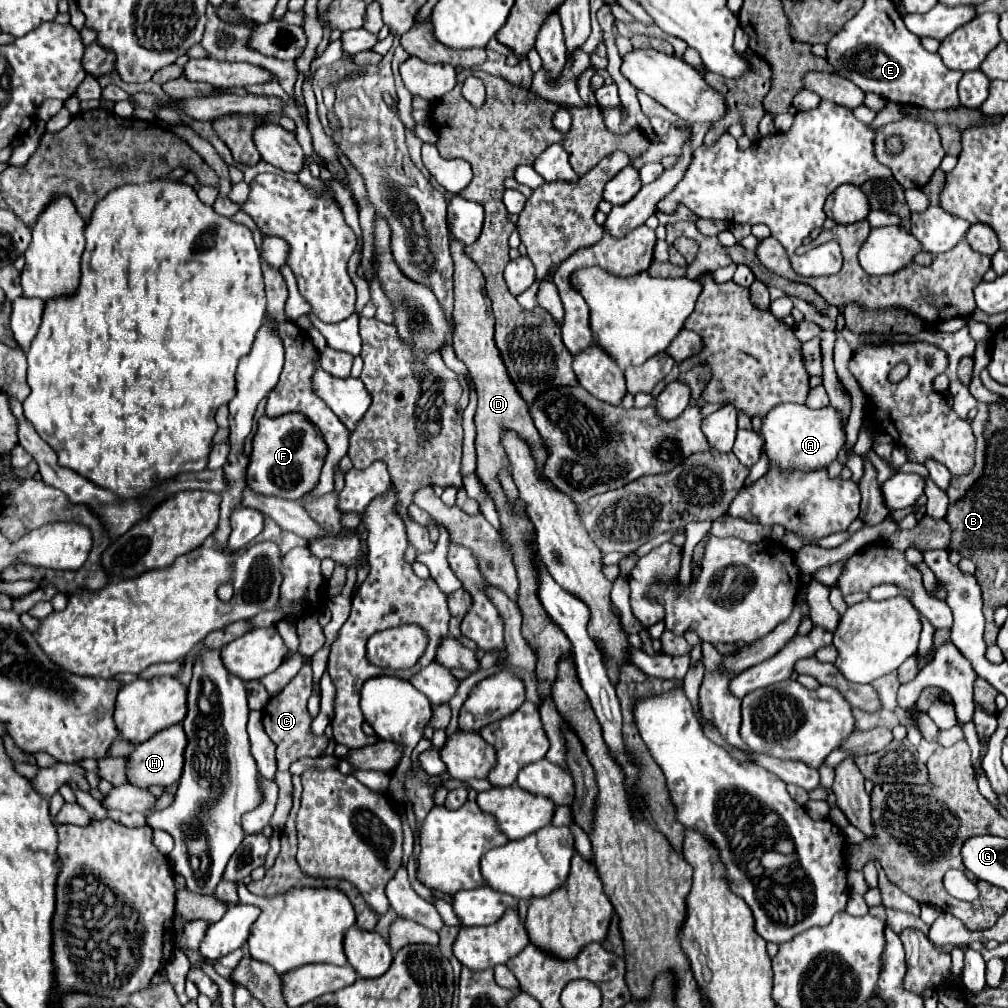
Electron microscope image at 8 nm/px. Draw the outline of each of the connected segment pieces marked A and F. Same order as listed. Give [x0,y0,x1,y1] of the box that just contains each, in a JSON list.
[[762,404,844,470],[246,414,326,500]]

